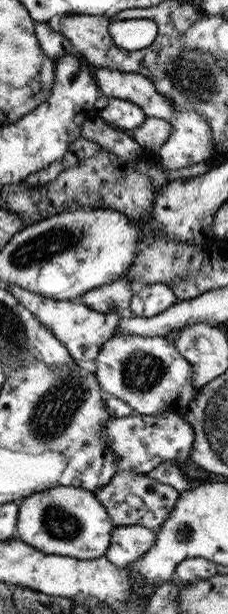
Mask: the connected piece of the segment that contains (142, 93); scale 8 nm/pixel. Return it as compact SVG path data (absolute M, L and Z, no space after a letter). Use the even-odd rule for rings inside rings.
M95 68L91 74L100 95L134 103L143 110L146 118L169 122L174 117L171 101L162 97L148 78L108 68Z

